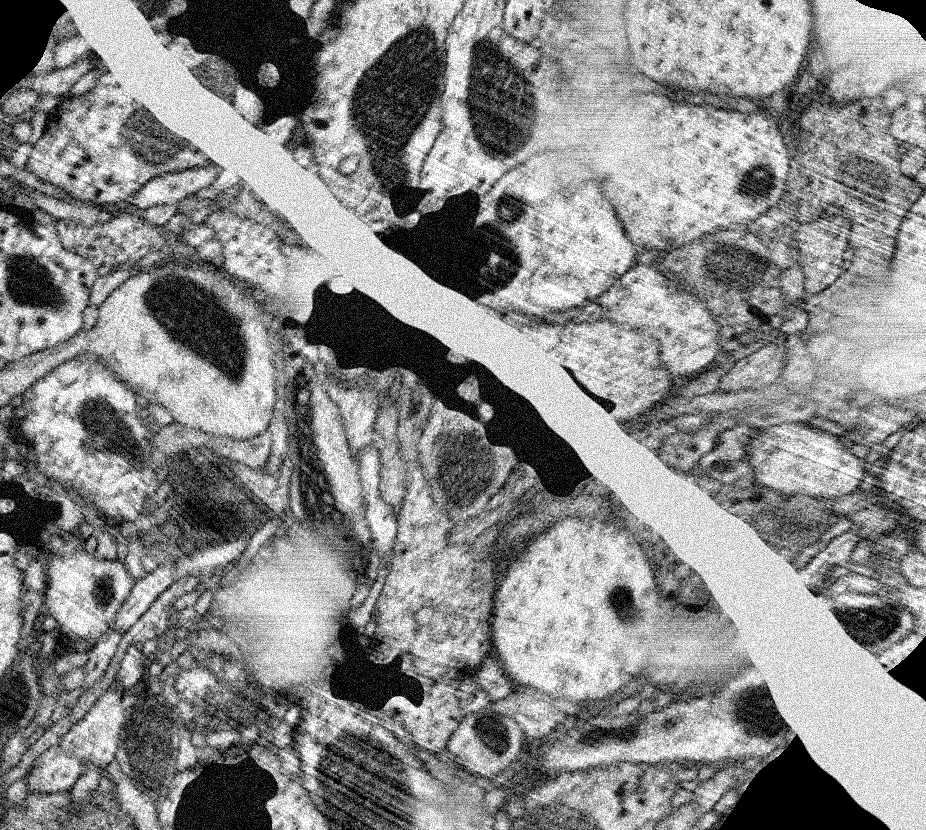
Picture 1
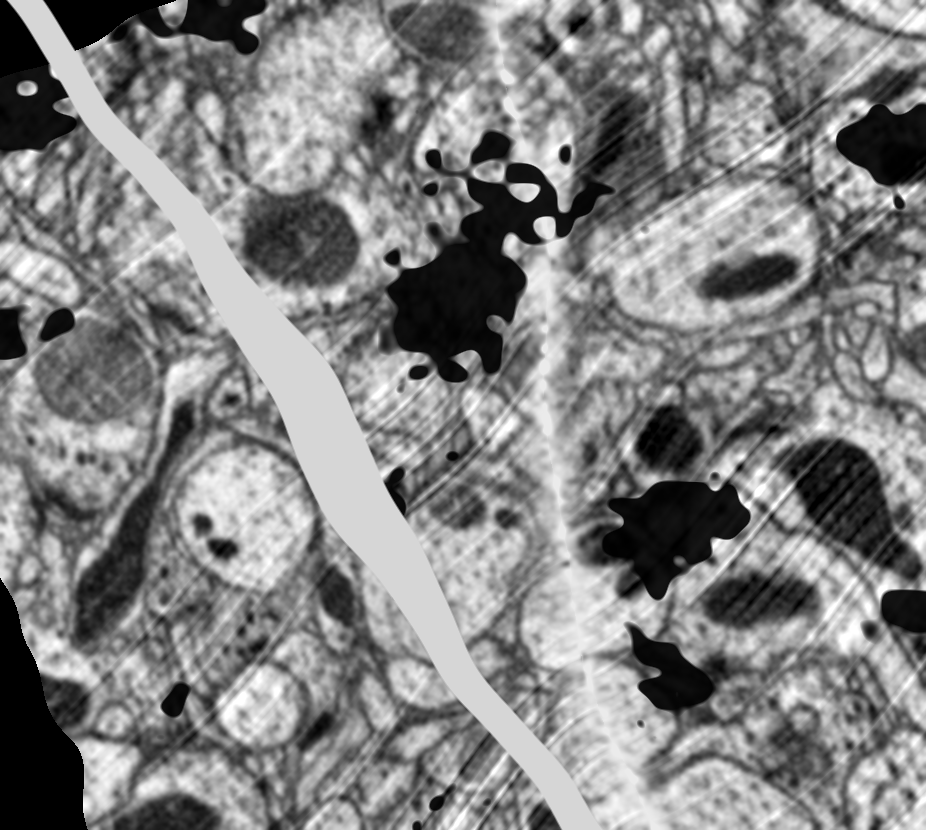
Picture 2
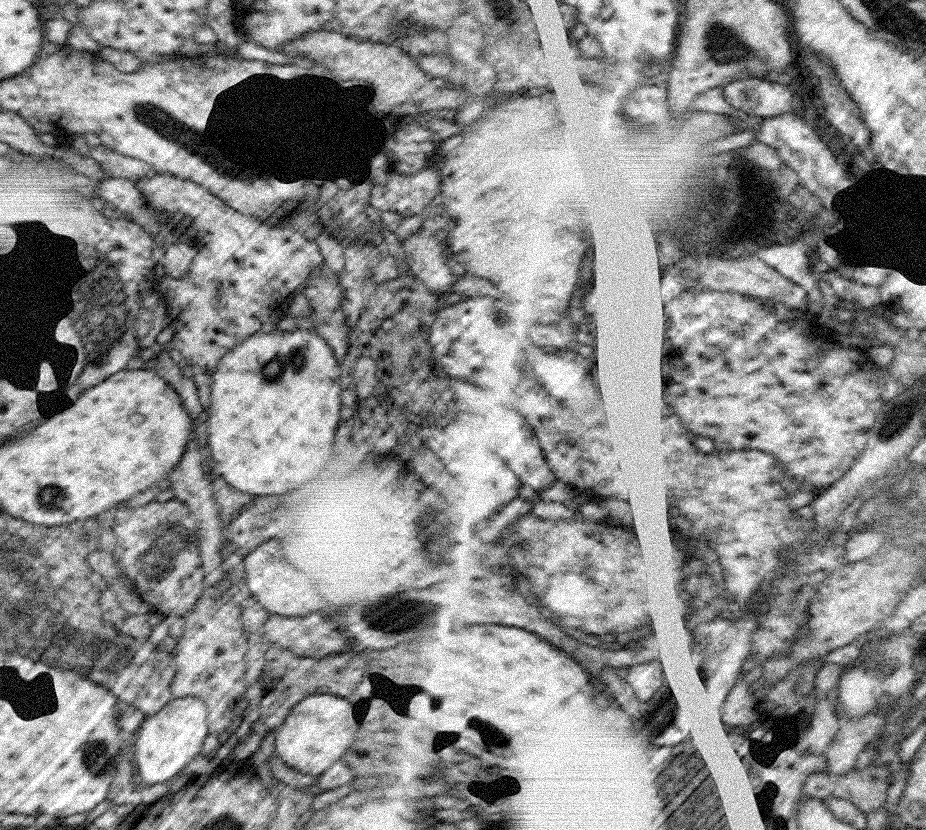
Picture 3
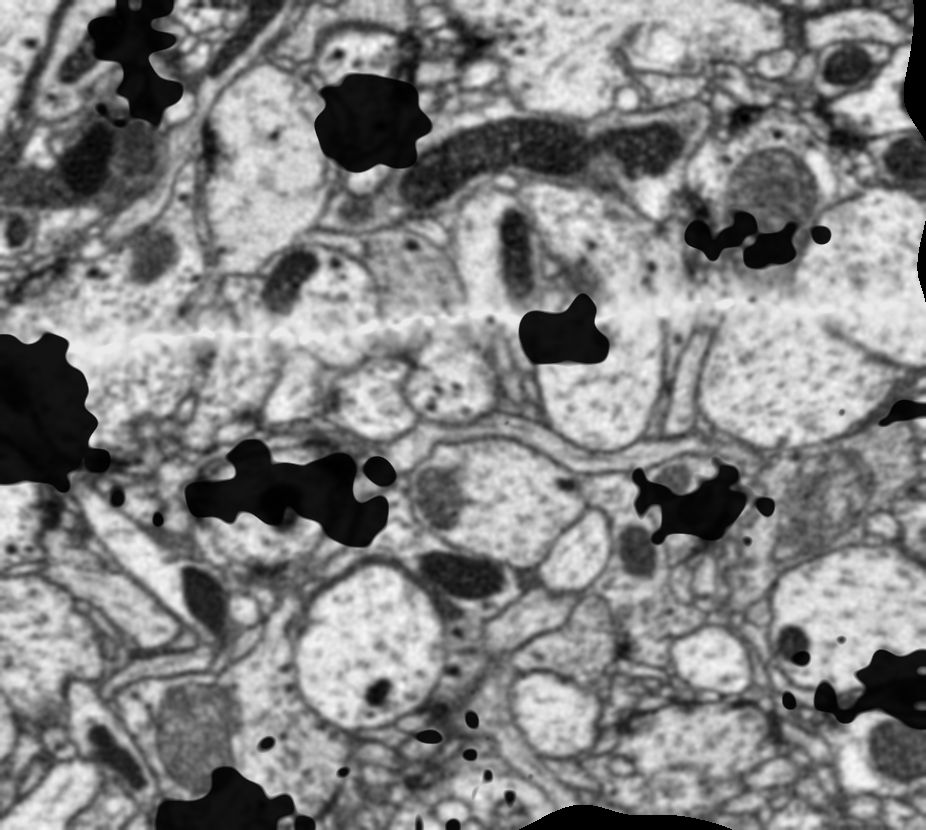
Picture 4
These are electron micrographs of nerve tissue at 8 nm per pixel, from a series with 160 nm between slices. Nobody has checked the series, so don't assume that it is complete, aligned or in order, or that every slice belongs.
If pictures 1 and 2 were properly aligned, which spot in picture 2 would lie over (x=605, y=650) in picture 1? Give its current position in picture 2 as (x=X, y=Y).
(x=216, y=509)

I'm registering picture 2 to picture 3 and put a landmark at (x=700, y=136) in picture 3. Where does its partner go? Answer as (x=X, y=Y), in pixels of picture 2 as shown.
(x=727, y=119)

